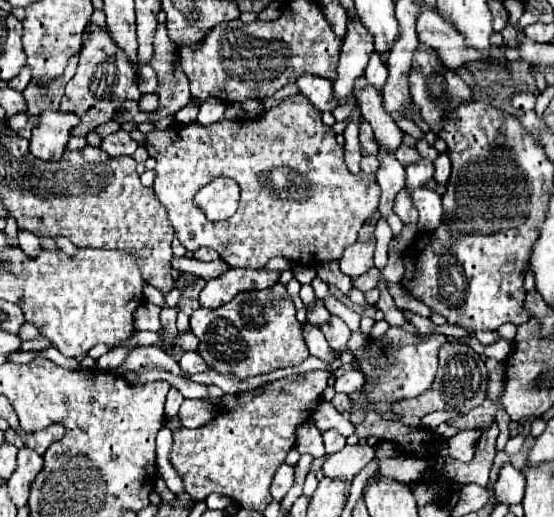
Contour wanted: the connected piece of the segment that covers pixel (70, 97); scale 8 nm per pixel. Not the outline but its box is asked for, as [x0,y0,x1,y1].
[60,23,140,135]

